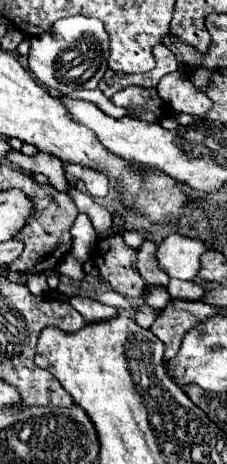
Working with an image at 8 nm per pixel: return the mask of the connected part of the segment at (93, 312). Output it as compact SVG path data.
M71 297L69 303L85 317L85 321L91 321L91 323L109 321L109 319L119 315L119 311L115 307L103 305L103 303L95 301L95 299L89 299L89 297Z

